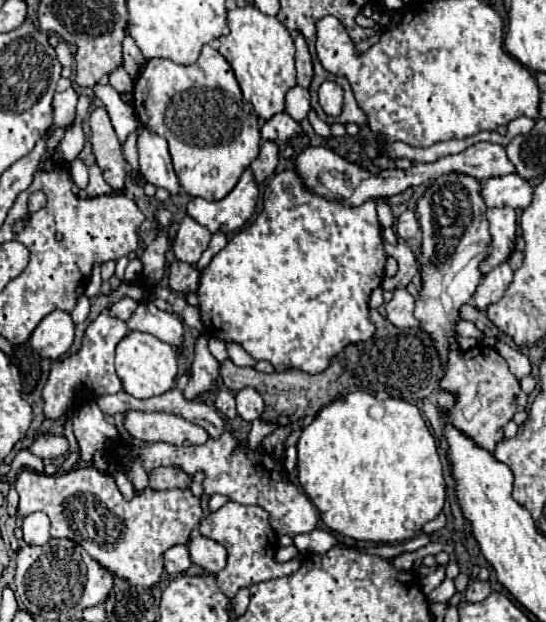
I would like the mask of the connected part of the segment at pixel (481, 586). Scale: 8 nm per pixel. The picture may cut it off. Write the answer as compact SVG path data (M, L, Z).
M474 581L466 589L466 601L480 603L490 595L490 583L488 581Z

